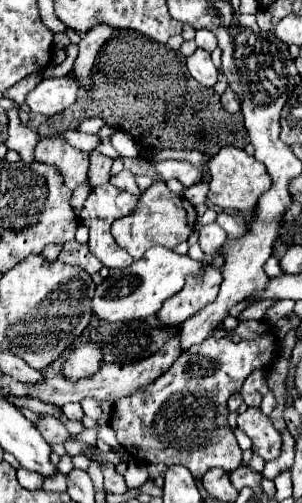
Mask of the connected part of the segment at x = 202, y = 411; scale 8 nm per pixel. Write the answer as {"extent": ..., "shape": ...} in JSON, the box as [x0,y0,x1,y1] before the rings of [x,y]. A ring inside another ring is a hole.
{"extent":[110,321,280,477],"shape":[[[238,321],[234,331],[228,331],[226,337],[214,339],[208,337],[200,345],[192,345],[186,349],[174,365],[162,373],[154,383],[146,385],[146,389],[138,389],[130,397],[122,397],[112,411],[110,427],[116,431],[118,443],[128,449],[142,463],[164,463],[164,465],[184,465],[192,471],[192,475],[202,477],[208,469],[220,467],[224,471],[234,471],[242,465],[242,449],[234,443],[234,435],[228,425],[228,407],[226,401],[230,395],[238,393],[246,377],[254,371],[270,371],[274,361],[280,355],[280,339],[274,337],[274,327],[266,321]],[[238,335],[242,341],[234,343],[230,337]]]}

